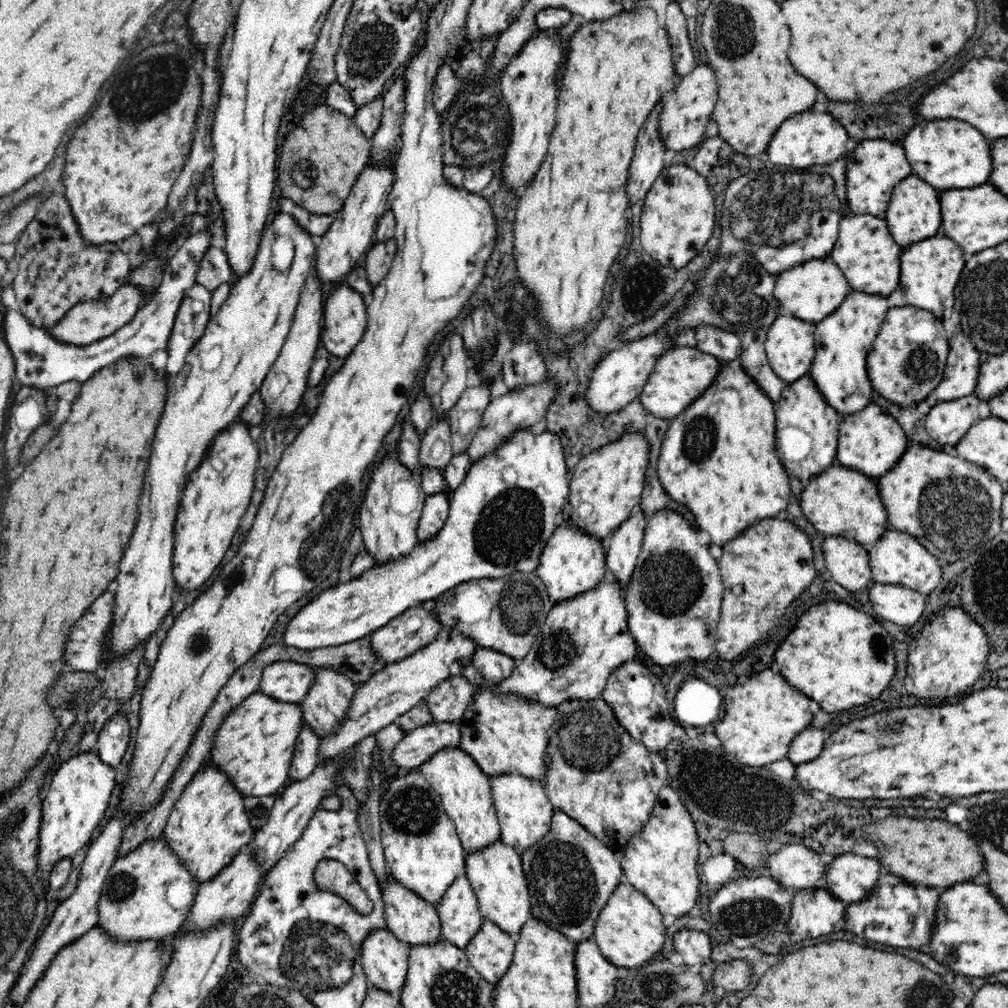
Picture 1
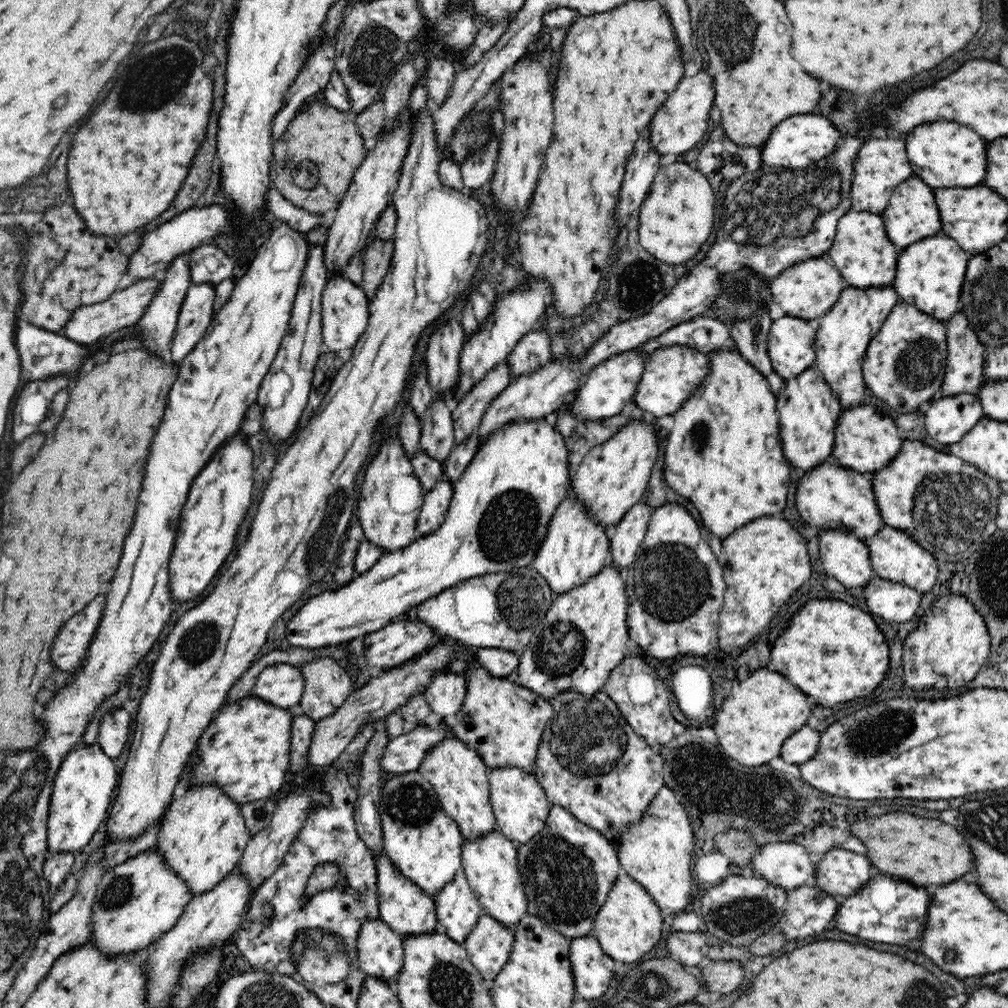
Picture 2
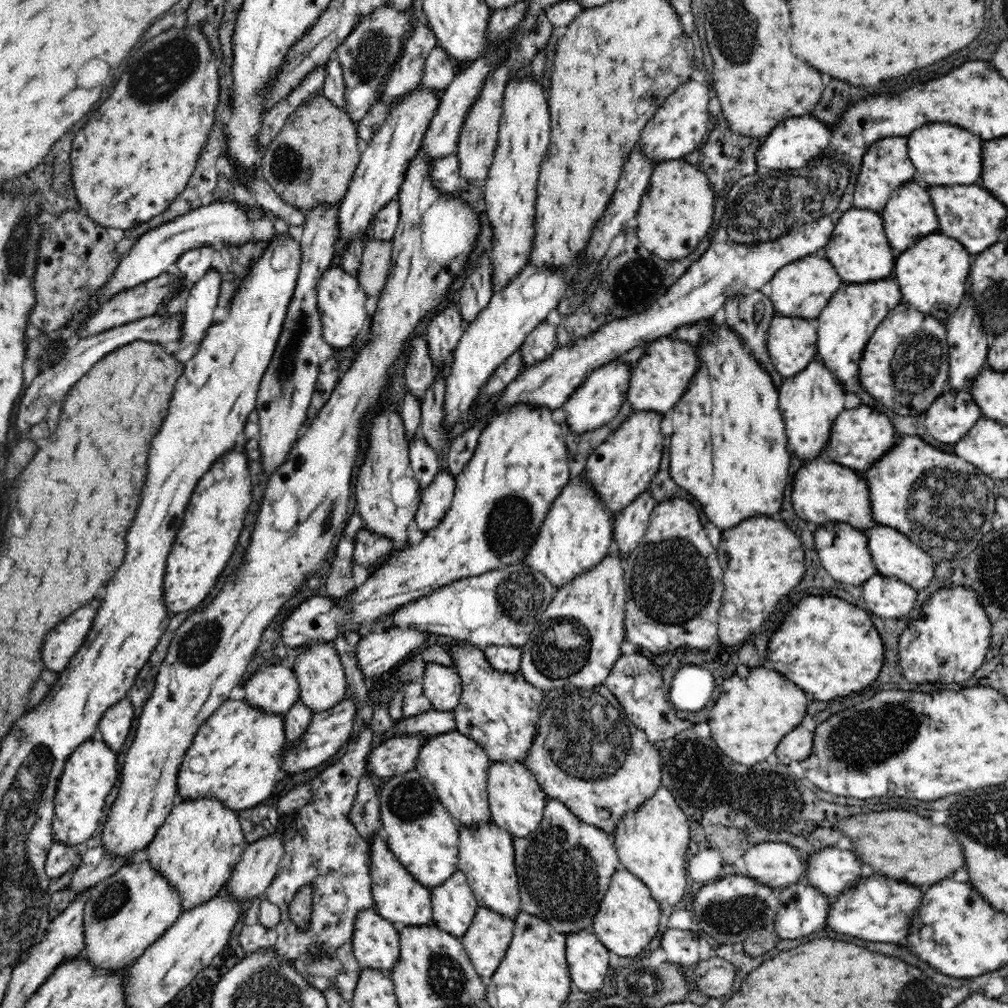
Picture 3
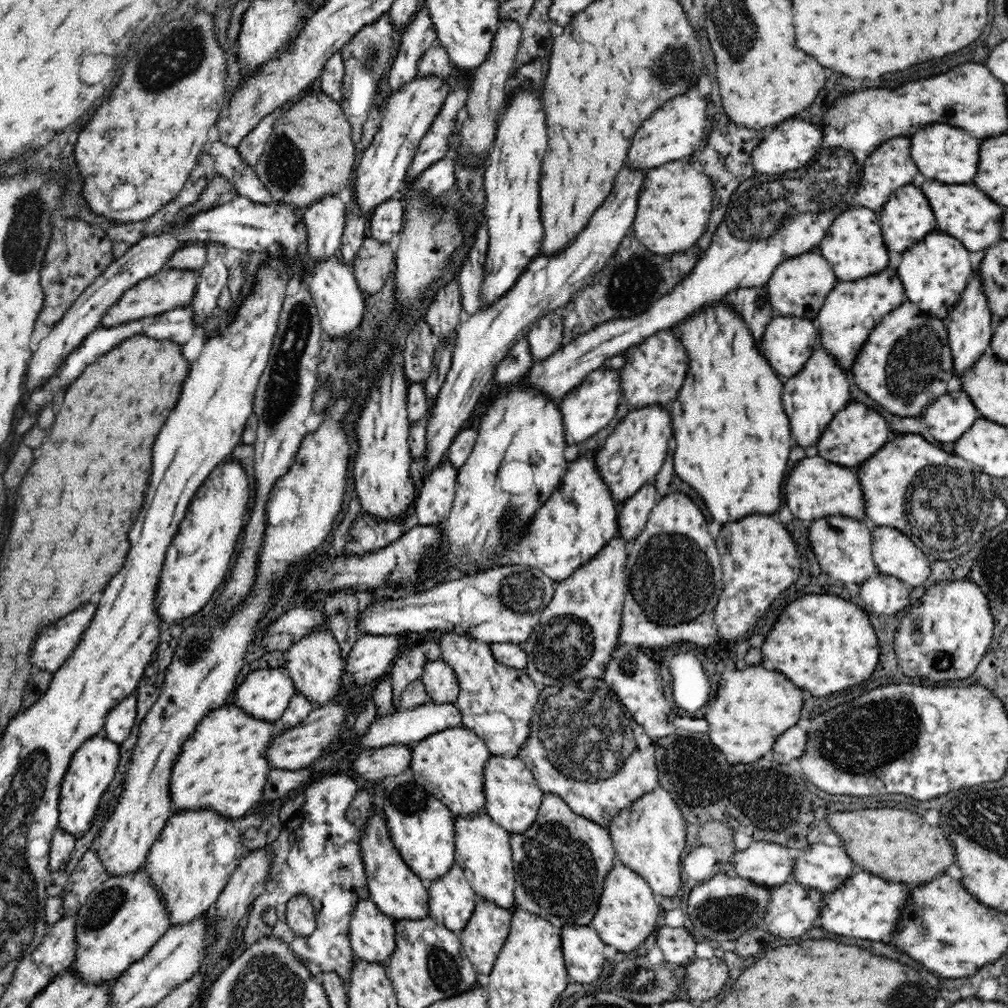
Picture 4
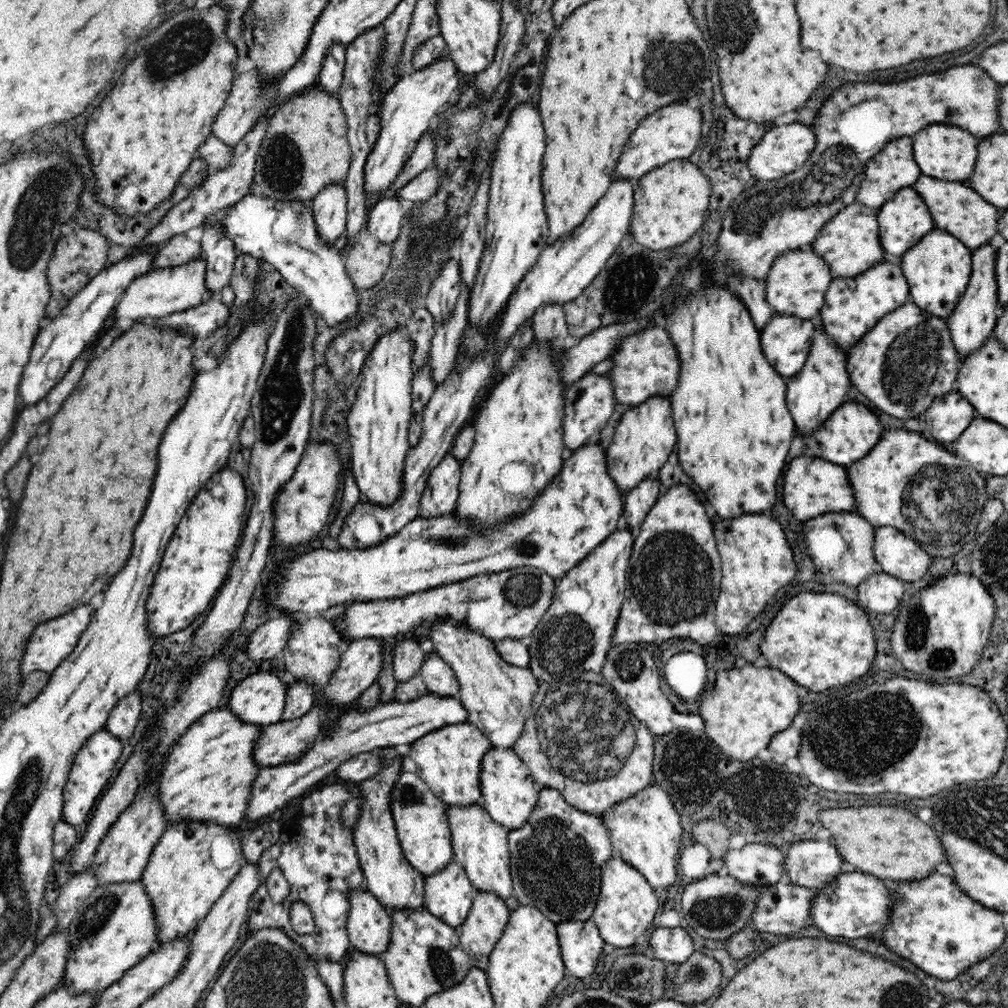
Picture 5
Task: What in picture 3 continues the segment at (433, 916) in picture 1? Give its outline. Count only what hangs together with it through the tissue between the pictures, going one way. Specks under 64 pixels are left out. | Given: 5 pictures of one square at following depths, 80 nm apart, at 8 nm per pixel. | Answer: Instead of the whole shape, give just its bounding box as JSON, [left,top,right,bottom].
[370,834,433,926]

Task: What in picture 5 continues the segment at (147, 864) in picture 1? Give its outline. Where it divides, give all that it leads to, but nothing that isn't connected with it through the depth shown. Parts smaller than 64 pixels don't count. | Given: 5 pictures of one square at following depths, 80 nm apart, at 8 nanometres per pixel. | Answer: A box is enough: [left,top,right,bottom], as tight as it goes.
[61,880,158,994]

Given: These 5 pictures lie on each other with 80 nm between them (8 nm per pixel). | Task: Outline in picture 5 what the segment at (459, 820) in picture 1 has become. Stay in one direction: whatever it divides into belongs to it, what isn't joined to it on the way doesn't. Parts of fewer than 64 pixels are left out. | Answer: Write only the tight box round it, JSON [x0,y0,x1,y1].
[405,722,490,806]

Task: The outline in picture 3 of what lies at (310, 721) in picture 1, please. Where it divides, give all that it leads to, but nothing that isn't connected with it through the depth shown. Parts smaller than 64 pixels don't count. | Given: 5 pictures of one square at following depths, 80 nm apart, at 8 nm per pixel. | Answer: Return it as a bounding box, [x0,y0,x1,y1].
[288,642,346,713]

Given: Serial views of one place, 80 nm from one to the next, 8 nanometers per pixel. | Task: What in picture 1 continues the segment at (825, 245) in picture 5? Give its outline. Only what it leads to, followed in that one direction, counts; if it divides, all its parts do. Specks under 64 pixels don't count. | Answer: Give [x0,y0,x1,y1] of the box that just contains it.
[829,214,902,296]

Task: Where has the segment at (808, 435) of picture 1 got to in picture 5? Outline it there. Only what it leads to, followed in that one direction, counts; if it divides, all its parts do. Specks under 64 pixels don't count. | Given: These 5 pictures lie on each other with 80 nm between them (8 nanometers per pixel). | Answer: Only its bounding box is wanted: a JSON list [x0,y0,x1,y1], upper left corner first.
[786,319,851,436]

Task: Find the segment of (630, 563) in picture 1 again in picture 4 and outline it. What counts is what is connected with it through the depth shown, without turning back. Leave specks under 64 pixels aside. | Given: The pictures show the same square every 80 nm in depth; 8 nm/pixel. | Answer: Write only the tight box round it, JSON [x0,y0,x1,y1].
[617,483,659,544]

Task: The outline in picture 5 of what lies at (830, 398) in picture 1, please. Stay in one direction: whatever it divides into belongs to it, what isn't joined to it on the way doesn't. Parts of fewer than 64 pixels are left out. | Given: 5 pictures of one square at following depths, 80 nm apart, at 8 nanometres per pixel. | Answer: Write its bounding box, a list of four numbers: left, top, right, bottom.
[819,262,910,354]

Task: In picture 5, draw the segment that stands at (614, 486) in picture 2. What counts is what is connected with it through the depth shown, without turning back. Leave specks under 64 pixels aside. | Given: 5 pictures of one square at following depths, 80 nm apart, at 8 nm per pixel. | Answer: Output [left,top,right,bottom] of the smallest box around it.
[606,394,677,494]

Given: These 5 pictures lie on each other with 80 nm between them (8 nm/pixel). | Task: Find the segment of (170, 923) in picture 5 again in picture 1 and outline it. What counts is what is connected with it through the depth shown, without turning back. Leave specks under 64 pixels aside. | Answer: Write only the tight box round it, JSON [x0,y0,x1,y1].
[162,763,255,884]

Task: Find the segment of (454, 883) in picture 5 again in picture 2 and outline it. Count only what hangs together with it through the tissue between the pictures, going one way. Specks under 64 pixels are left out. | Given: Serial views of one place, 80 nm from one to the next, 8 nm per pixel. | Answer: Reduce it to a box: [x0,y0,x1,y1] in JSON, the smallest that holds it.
[432,869,482,945]

